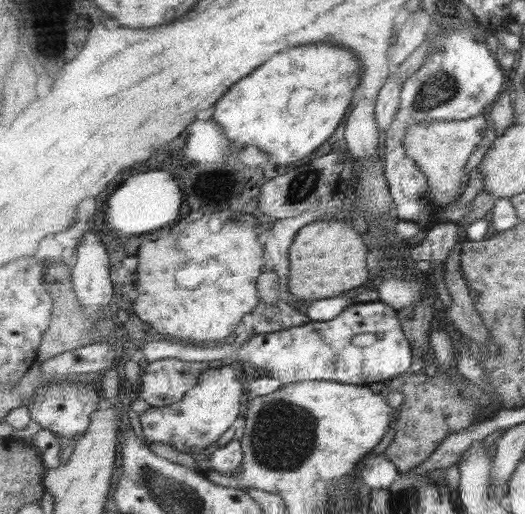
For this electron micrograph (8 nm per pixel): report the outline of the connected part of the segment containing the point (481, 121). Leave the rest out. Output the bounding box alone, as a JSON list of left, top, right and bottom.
[404,114,489,208]

